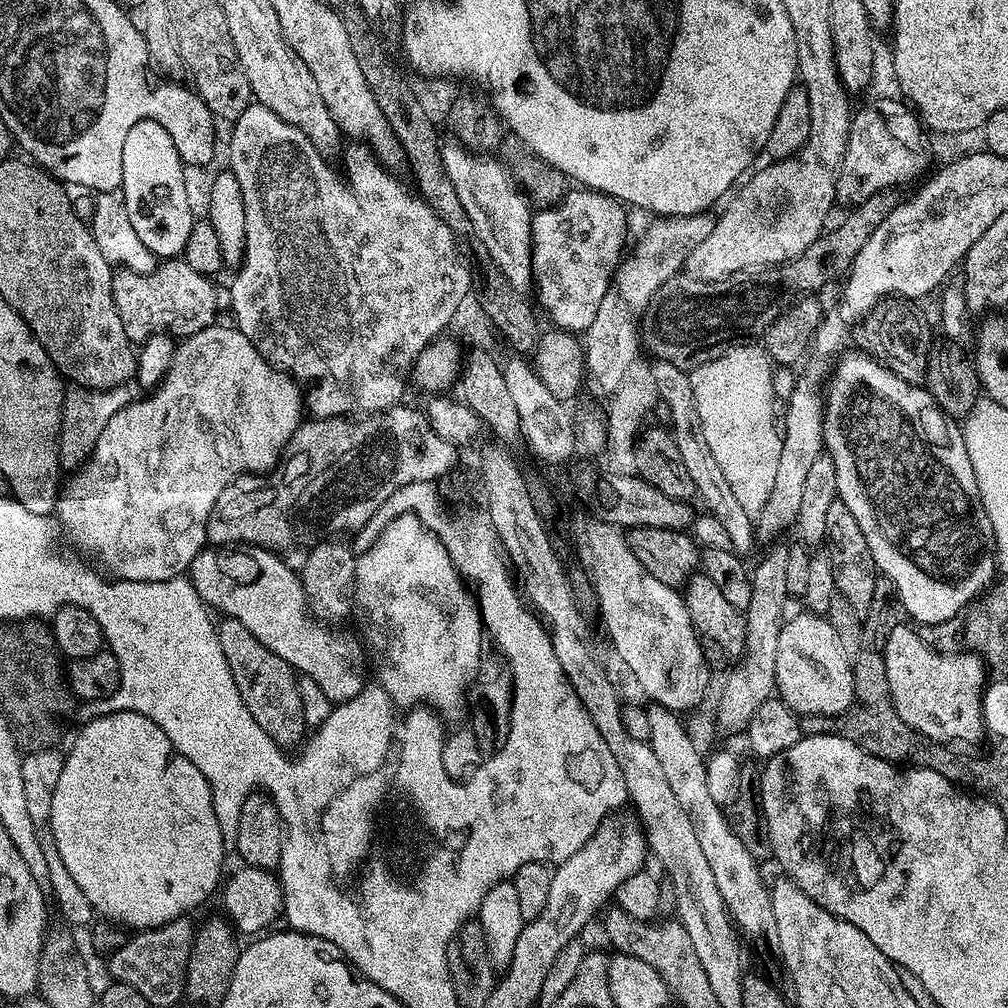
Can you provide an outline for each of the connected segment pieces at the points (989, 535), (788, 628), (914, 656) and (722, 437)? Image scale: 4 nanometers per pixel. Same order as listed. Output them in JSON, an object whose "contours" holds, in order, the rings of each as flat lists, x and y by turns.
{"contours":[[[863,350,852,351,845,351,844,355,837,360,827,381,824,397,824,452,834,462,837,497,842,502,846,502,850,514,854,514,863,536,866,537,866,546,870,546,870,554,874,558,879,575,890,578,895,599,897,601,900,599,901,606,917,620,915,623,931,626,938,622,946,622,950,618,961,615,973,601,985,595,993,587,998,576,994,526,990,526,990,518,982,506,978,482,974,478,974,466,970,466,970,454,966,450,964,433,961,425,944,413,938,406,938,402,934,402,927,387,906,383,902,378,898,378,898,374,882,366]],[[800,610,797,616,791,616,781,623,778,634,775,691,797,717,840,716,854,700,852,660,842,650,842,642,838,642,827,615]],[[896,624,884,640,882,655,886,666,886,682,890,686,890,698,898,718,906,722,918,734,935,740,937,744,976,744,985,739,984,730,984,690,986,687,986,665,979,656,967,651,949,654,936,652,923,635,915,632,915,627,907,628]],[[750,343,743,344,740,348,732,348,726,354,693,368,690,372,694,390,694,406,698,406,698,418,702,422,702,434,706,434,706,446,710,446,710,454,714,454,714,459,722,469,726,482,730,482,730,490,734,490,734,498,738,498,738,503,749,510,759,510,766,506,766,502,770,498,770,490,774,490,774,477,778,470,778,454,782,454,782,436,778,431,777,421,776,424,772,421,772,371,774,371,774,365,768,359,768,353,764,351,763,347]]]}

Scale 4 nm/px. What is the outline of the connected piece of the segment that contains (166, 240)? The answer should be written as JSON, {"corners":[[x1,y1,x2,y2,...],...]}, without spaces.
{"corners":[[139,120,130,126,130,134,126,134,126,143,122,146,122,191,126,210,130,214,130,226,142,238,146,250,150,250,158,258,176,258,183,253,186,238,190,238,190,230,194,213,188,201,188,184,184,181,186,165,180,159,174,146,174,138,166,134,166,130,153,120]]}

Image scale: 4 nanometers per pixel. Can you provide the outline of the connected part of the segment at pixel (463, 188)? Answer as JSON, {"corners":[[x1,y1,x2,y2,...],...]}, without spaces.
{"corners":[[444,142,440,145,442,166,446,170,446,178,450,178,458,199,462,201,462,210,466,210,466,218,470,218,470,226,474,234,486,246,486,254,490,254,493,268,502,270,510,282,510,286,524,290,532,284,532,214,530,201,523,195,512,176,506,171,499,159,492,154,481,154,463,148,459,142]]}

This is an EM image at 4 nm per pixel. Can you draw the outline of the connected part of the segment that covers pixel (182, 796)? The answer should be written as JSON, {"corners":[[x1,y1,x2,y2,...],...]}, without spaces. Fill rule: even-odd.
{"corners":[[104,712,97,720,92,720,76,736,72,749,67,749,62,775,58,778,58,786,54,786,54,806,50,806,50,818,47,824,52,827,54,842,58,846,59,857,62,858,62,866,70,870,70,875,78,882,78,890,86,894,87,901,105,921,115,922,117,925,129,924,132,930,145,928,160,928,169,924,172,920,187,917,212,891,217,891,221,883,220,871,224,868,224,843,222,842,222,830,218,826,218,818,214,814,214,802,212,791,208,785,208,779,162,734,150,718,146,718,137,712]]}

